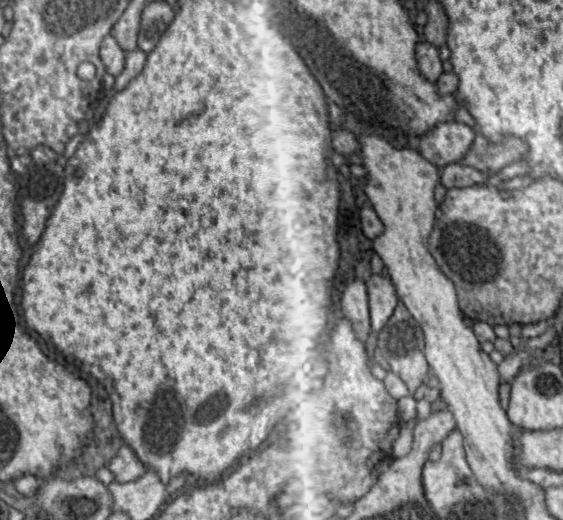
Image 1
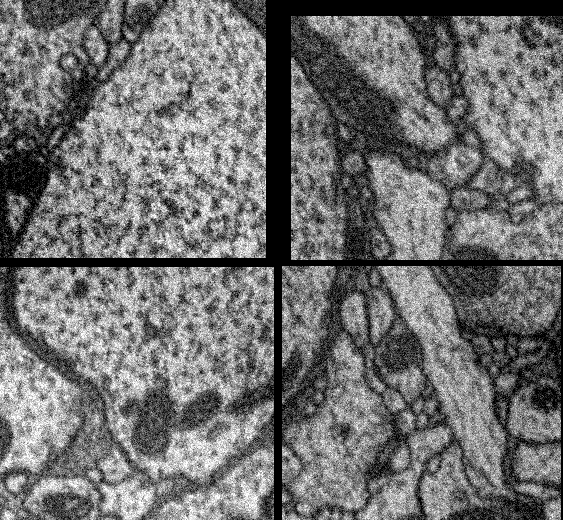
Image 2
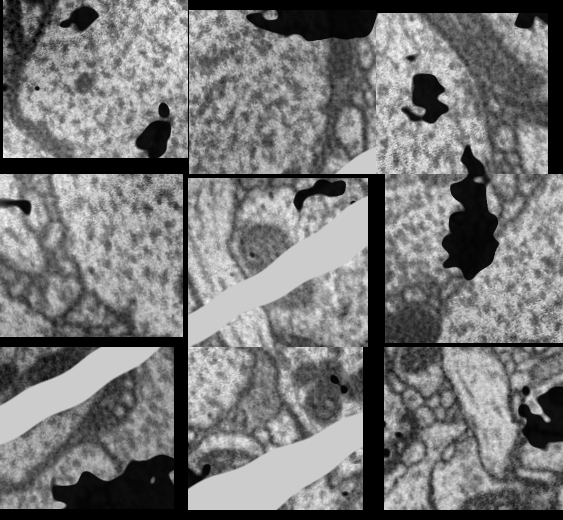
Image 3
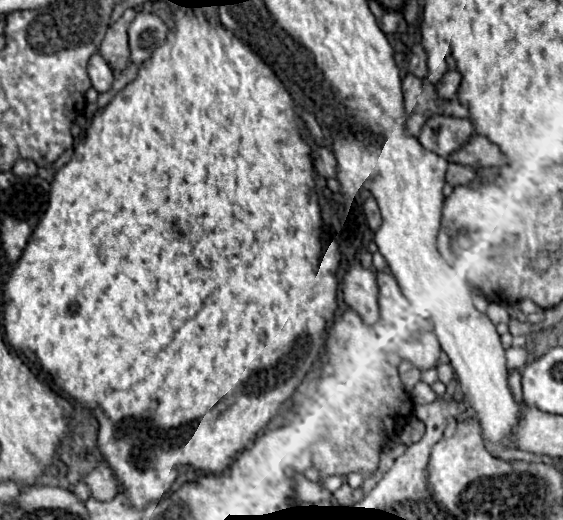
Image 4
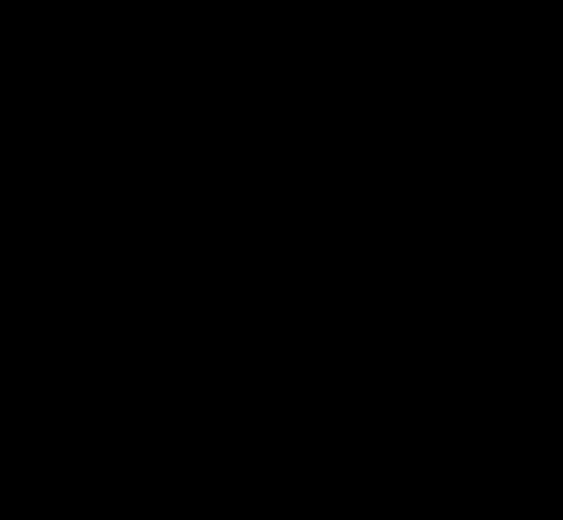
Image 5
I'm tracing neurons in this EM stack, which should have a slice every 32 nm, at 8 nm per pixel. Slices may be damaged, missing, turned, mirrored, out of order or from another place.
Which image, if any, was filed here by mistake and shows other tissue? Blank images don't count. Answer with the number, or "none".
none

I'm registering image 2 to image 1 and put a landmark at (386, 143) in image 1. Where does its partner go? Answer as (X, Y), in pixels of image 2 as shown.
(396, 166)

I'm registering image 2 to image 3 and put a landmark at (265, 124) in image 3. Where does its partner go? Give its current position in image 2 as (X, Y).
(264, 310)

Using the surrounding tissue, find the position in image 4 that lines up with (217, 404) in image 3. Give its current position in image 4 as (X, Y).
(39, 458)

